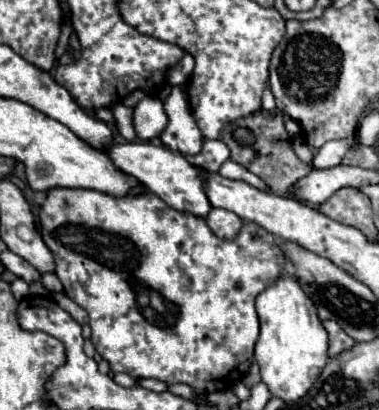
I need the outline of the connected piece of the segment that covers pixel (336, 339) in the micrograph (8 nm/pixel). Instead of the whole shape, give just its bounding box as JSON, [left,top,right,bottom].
[324,321,356,357]

